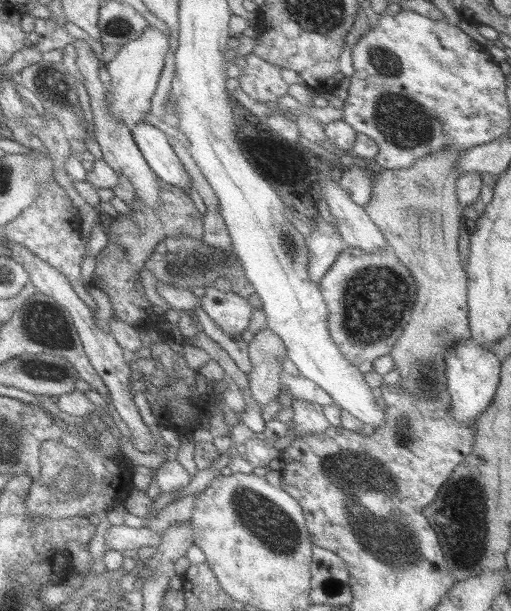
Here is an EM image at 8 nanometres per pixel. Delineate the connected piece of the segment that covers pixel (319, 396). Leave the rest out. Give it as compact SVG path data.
M284 370L280 372L280 391L292 397L292 400L300 399L310 403L325 406L333 403L333 399L314 382L302 376L288 374Z

